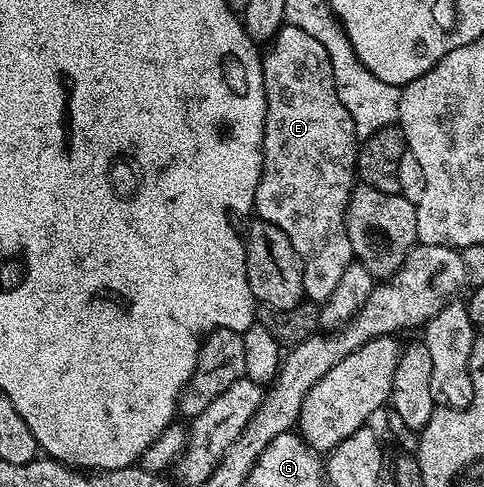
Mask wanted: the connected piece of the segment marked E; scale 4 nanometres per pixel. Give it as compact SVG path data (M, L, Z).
M285 25L267 44L266 50L262 55L266 97L264 152L254 211L259 218L265 219L270 225L278 225L278 229L290 237L290 245L294 245L294 253L298 253L302 261L304 294L311 302L322 305L330 293L338 289L342 273L346 273L354 261L344 214L358 179L356 130L350 113L346 113L346 105L342 105L338 97L338 89L334 85L334 69L323 44L314 41L314 37L310 37L310 33L303 29Z

